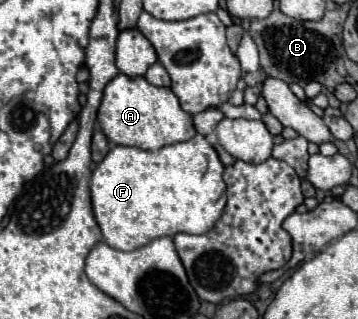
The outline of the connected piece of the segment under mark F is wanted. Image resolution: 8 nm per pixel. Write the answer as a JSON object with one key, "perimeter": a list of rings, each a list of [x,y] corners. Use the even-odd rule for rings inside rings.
{"perimeter":[[[203,135],[159,151],[113,147],[91,177],[93,213],[105,243],[119,251],[133,251],[165,235],[207,233],[227,203],[221,175],[223,163]]]}

